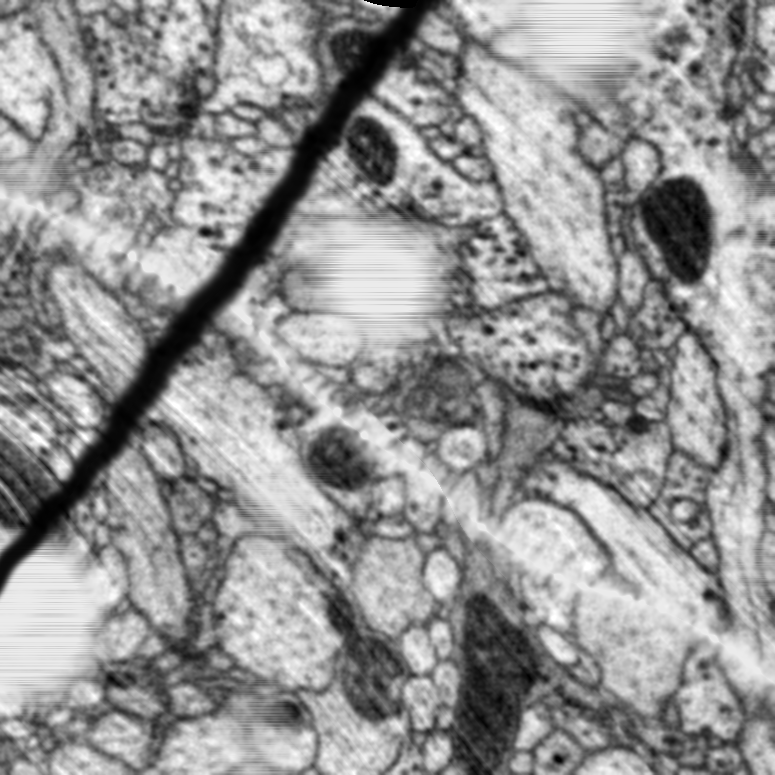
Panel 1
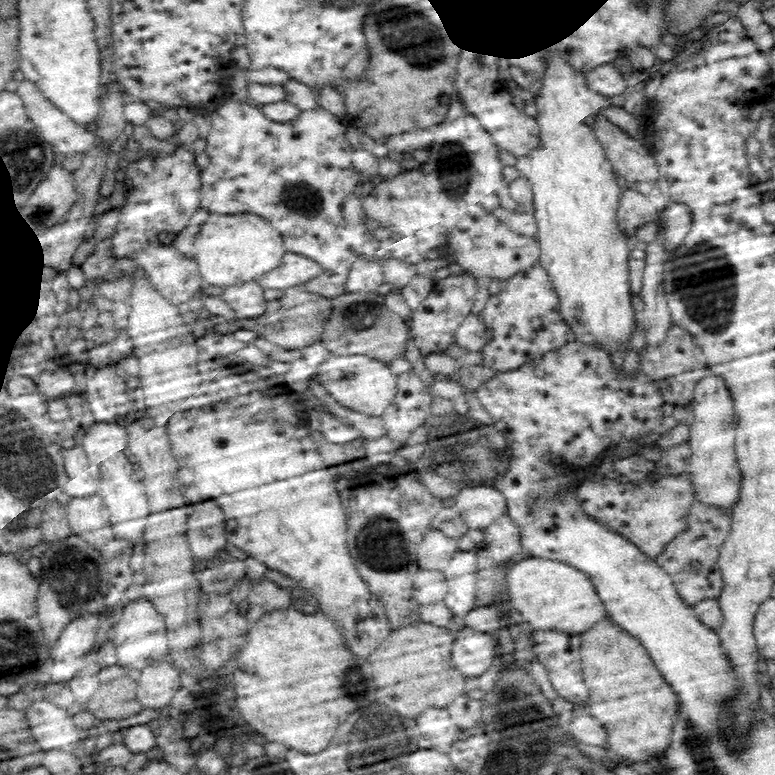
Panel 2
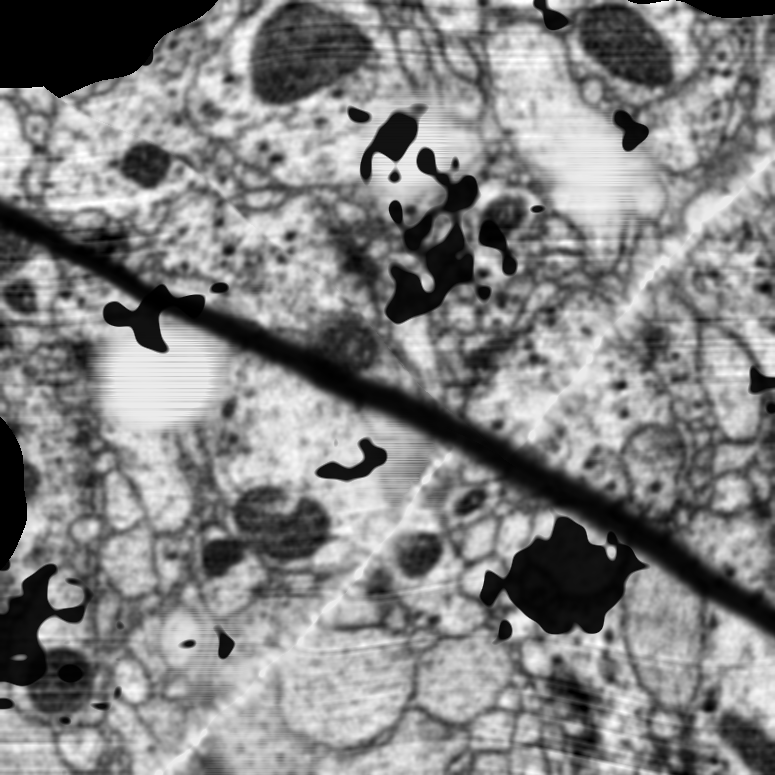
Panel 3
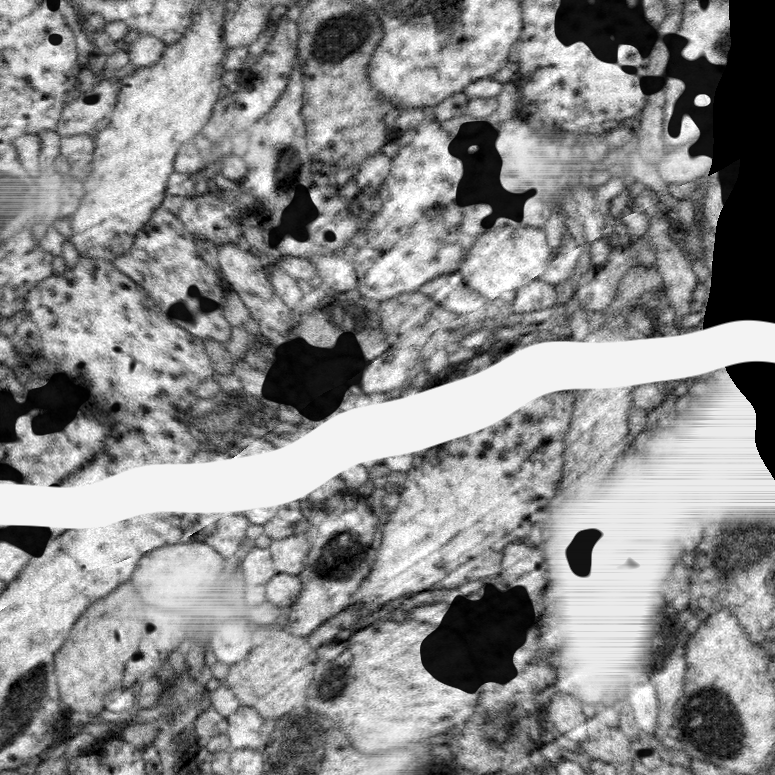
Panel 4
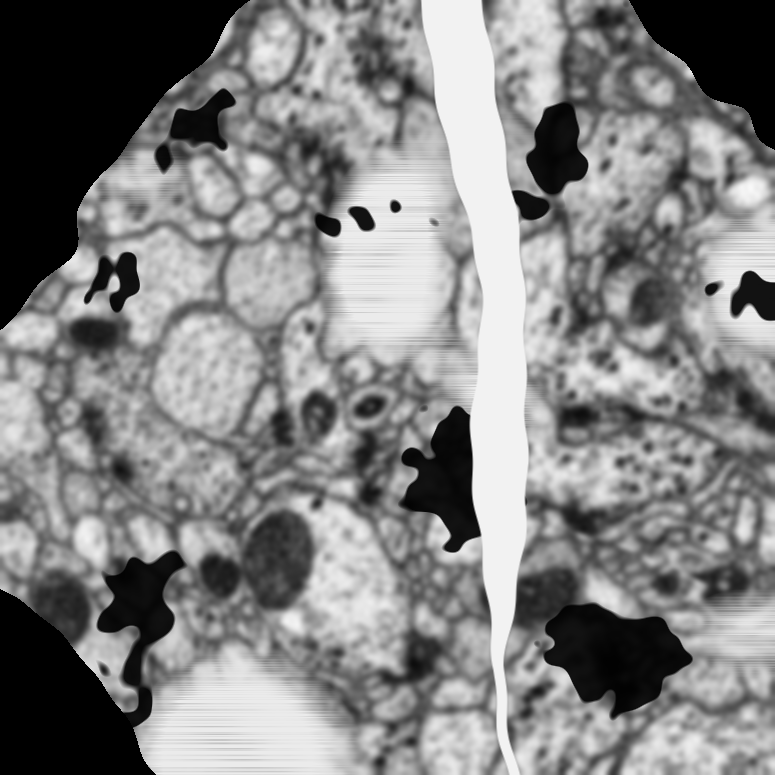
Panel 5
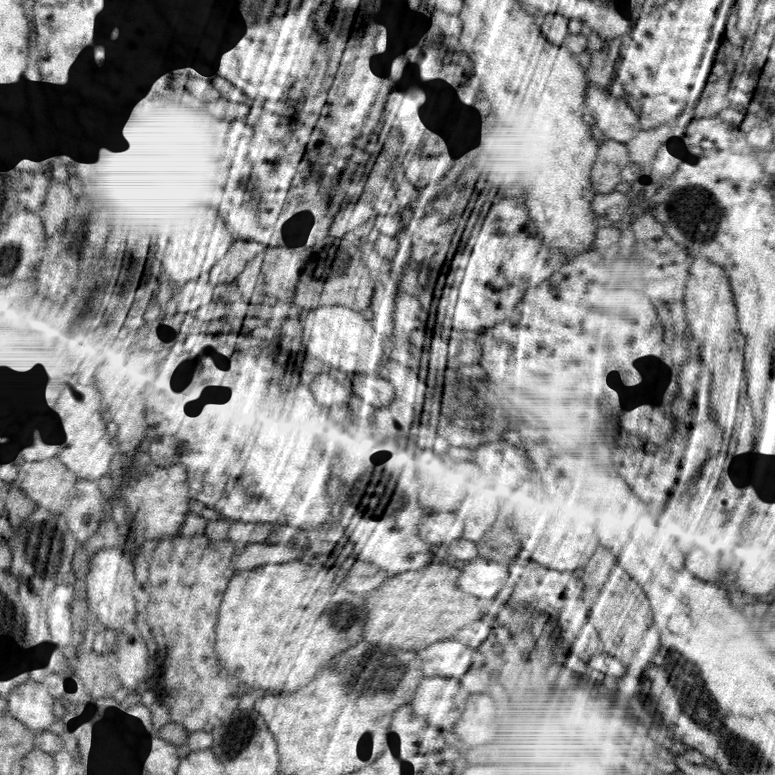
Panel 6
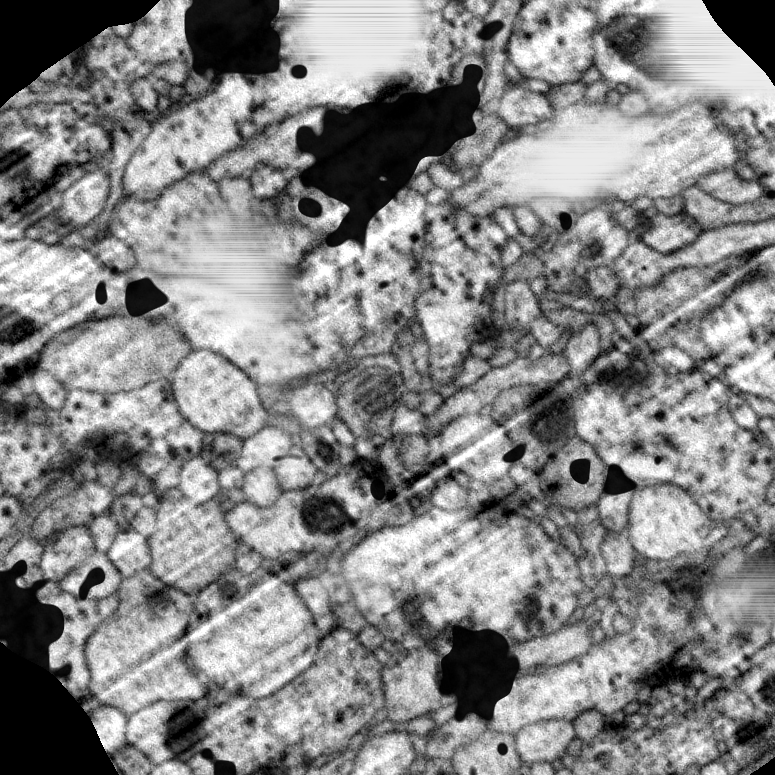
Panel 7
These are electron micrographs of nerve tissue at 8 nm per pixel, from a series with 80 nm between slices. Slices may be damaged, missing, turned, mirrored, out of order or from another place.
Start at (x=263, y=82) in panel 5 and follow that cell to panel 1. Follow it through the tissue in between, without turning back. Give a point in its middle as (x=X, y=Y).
(x=555, y=758)

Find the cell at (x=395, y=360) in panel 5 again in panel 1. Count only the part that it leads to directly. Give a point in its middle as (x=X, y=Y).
(x=423, y=510)

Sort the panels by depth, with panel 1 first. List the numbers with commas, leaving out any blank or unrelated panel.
1, 2, 4, 6, 7, 3, 5

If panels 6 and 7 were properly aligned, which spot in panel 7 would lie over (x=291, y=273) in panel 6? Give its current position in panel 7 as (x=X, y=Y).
(x=561, y=454)

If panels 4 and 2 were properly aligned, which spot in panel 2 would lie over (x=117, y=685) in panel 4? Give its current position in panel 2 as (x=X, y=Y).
(x=599, y=719)

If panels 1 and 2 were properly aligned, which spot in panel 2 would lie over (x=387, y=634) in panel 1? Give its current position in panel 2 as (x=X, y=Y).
(x=403, y=707)

